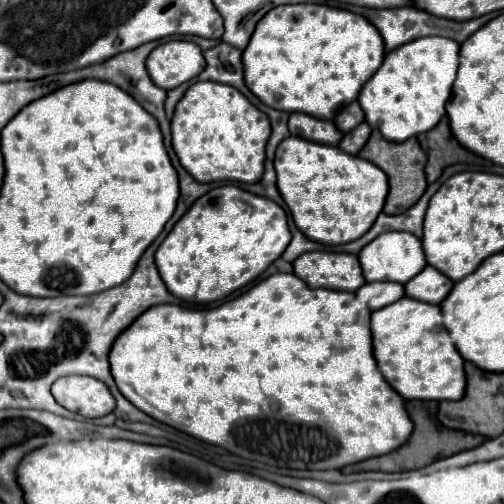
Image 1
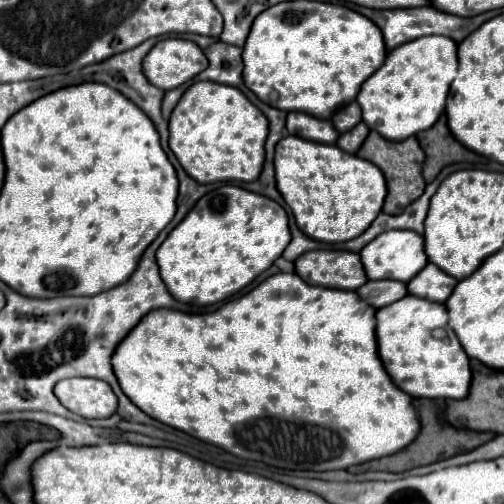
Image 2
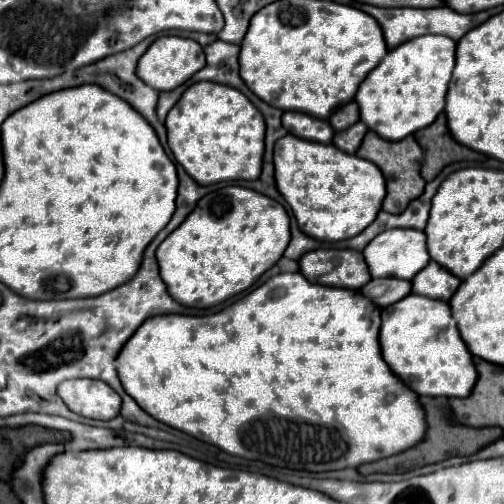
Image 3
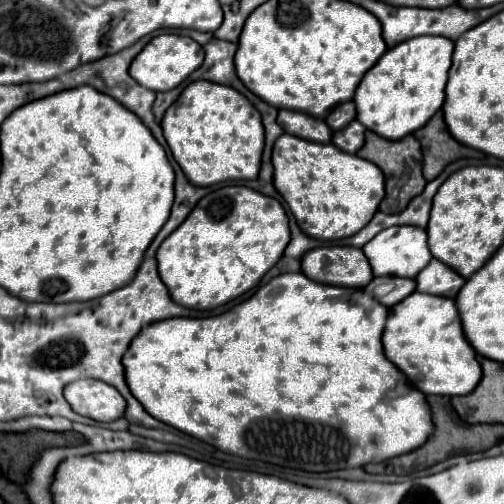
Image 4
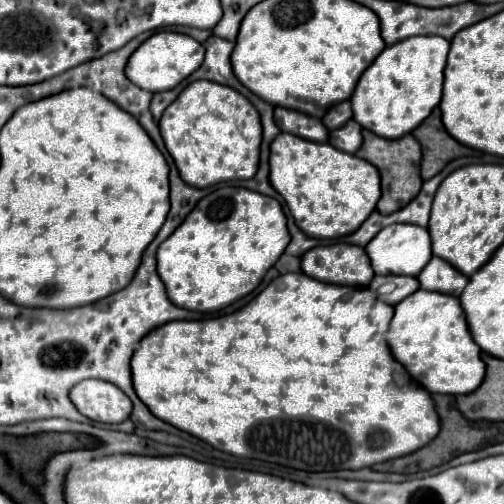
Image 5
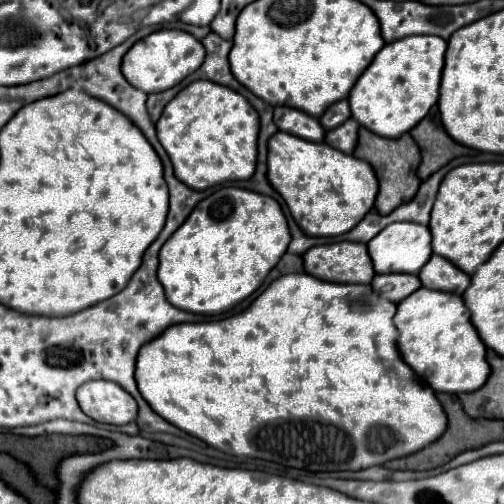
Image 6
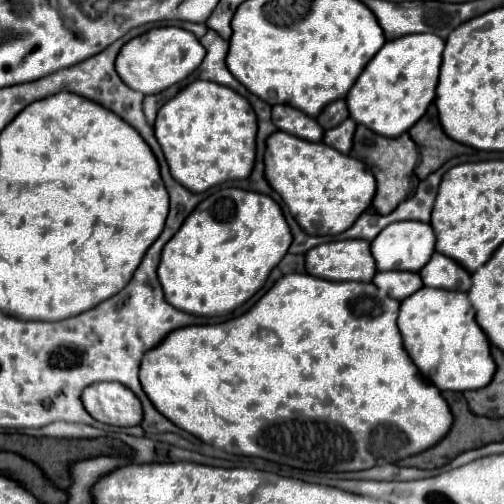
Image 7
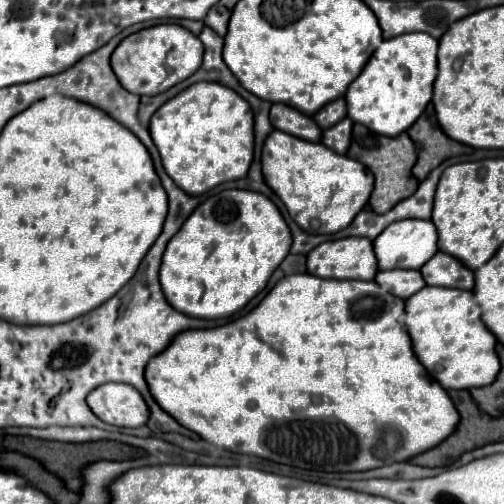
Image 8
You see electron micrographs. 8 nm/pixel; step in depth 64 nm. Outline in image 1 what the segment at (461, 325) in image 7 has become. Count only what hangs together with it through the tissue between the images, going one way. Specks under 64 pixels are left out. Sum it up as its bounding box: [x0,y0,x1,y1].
[370,296,466,400]

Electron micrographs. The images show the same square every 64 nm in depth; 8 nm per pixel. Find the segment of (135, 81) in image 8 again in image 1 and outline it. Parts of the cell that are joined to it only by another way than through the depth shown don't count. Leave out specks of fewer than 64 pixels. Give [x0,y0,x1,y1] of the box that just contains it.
[148,40,204,90]

